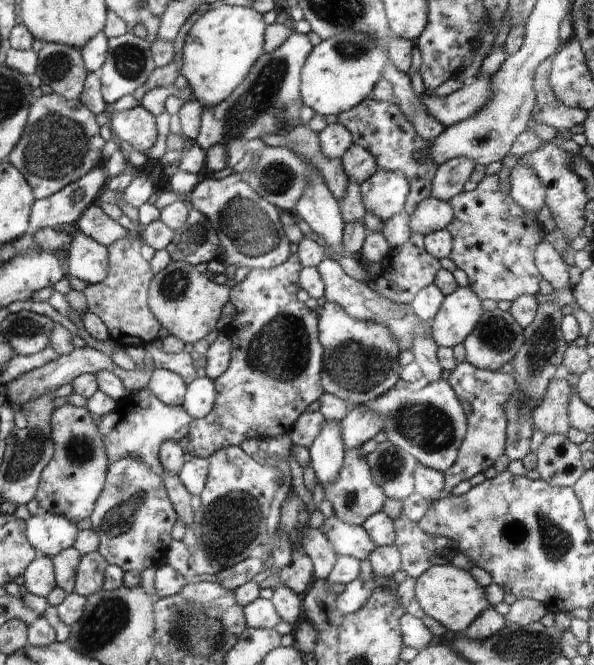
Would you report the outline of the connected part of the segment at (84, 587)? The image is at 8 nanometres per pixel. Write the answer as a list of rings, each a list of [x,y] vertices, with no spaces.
[[[97,552],[81,556],[73,593],[88,597],[103,589],[107,561]]]

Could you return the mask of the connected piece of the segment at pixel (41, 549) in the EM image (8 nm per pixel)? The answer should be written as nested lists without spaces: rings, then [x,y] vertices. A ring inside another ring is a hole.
[[[42,510],[27,522],[27,536],[40,555],[50,558],[73,546],[78,530],[67,517]]]

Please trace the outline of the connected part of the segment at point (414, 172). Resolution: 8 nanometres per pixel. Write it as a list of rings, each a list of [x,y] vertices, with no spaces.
[[[368,98],[351,111],[342,112],[338,116],[338,123],[350,132],[353,144],[362,146],[376,160],[378,169],[400,173],[407,178],[411,191],[407,197],[406,207],[403,209],[406,215],[412,215],[417,205],[431,196],[431,184],[439,166],[430,157],[416,161],[413,153],[426,151],[432,141],[423,140],[415,132],[414,126],[401,113],[396,104]]]

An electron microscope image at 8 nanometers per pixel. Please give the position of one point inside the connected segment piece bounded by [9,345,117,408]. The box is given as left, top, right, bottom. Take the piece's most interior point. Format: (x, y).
(51, 376)

